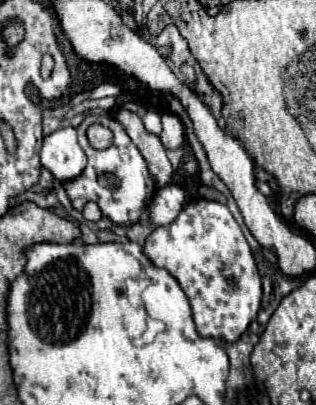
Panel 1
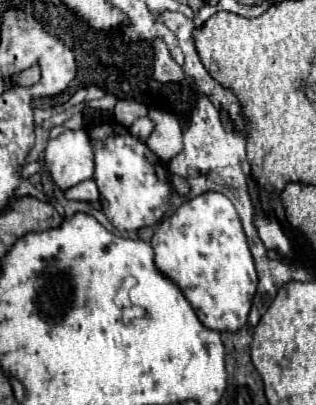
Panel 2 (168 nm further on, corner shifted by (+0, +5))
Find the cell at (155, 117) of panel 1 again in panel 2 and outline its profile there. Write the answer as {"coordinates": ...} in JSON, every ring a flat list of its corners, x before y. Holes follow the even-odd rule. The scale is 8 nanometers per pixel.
{"coordinates":[[140,117,140,119,130,127,130,133,132,133,134,137,138,137,140,141,146,141,152,131,154,131,154,123,152,123,150,117]]}

